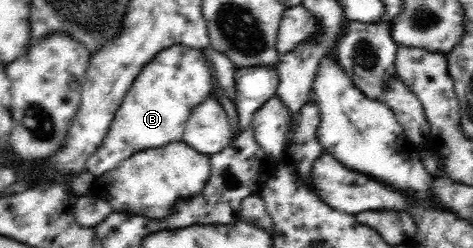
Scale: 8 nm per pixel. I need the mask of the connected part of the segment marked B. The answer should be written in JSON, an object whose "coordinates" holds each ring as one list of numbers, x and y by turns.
{"coordinates":[[175,44,159,51,133,80,101,147,87,161,86,171,101,175,119,167,121,161,135,153,181,142,191,113,211,97,214,80,214,72,203,58,202,50]]}

